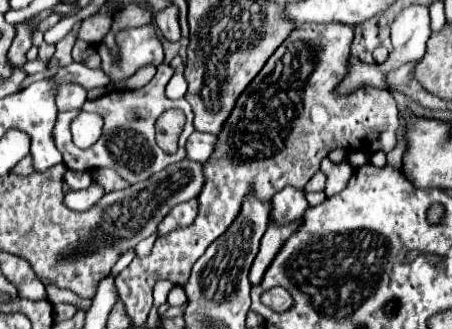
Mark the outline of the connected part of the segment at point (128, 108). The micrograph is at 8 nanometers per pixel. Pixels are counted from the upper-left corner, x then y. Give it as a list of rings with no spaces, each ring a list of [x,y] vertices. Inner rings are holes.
[[[161,64],[157,68],[157,74],[155,78],[139,88],[139,90],[113,90],[97,100],[87,100],[85,106],[81,110],[87,110],[87,112],[97,112],[101,114],[103,118],[103,134],[101,138],[87,150],[81,150],[73,144],[71,140],[71,122],[73,118],[79,114],[77,110],[75,112],[59,112],[57,114],[57,122],[55,122],[55,128],[53,128],[53,140],[55,140],[55,146],[57,150],[63,154],[63,164],[69,168],[69,170],[93,170],[93,168],[111,168],[115,170],[123,180],[127,180],[129,184],[135,184],[135,182],[141,182],[145,178],[151,178],[153,174],[161,172],[165,166],[169,164],[175,164],[179,160],[185,158],[185,142],[189,138],[189,134],[195,130],[193,128],[193,110],[191,110],[191,104],[181,98],[181,100],[171,100],[165,96],[165,84],[169,82],[169,78],[173,76],[173,68],[169,64]],[[169,108],[181,108],[185,110],[187,114],[187,122],[185,122],[185,128],[179,136],[179,150],[175,154],[165,154],[157,142],[155,142],[155,120]]]

